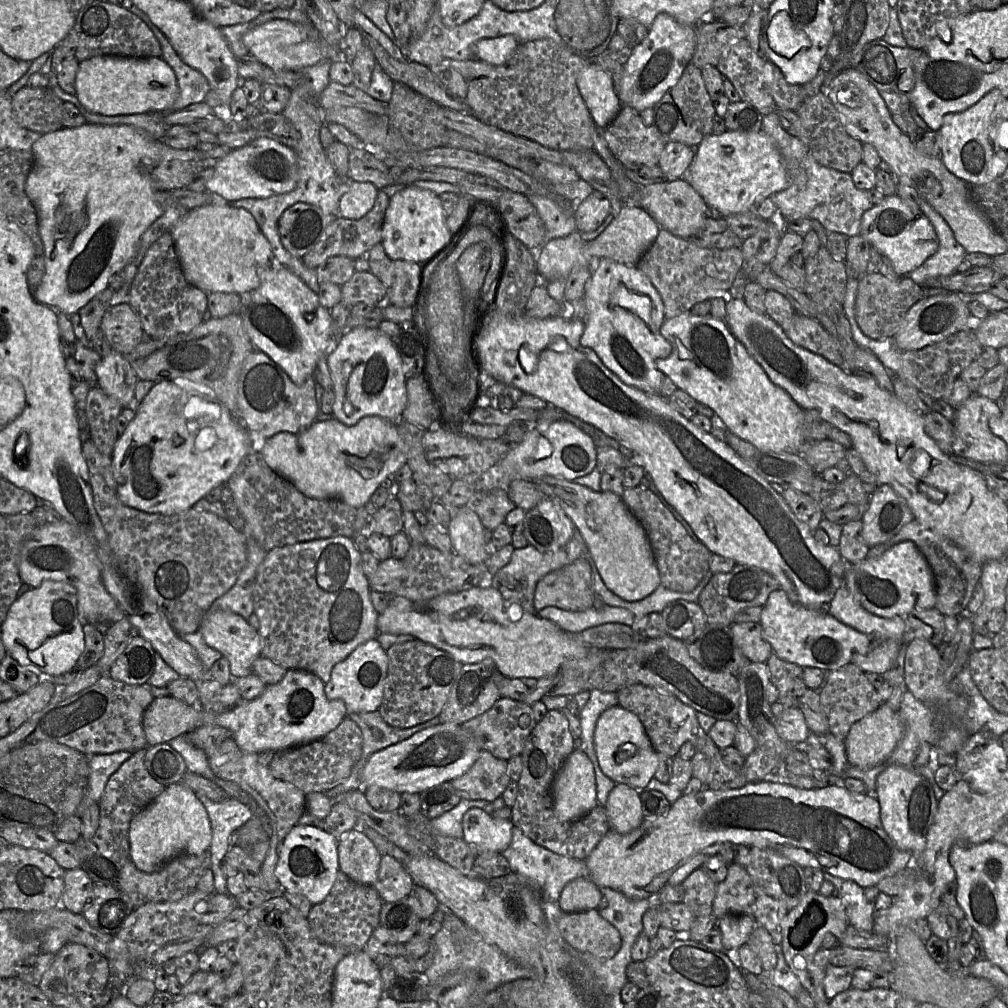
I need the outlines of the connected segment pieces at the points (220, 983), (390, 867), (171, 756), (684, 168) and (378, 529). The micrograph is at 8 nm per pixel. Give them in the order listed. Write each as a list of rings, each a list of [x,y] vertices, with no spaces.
[[[197,971],[194,973],[180,993],[175,996],[184,997],[189,994],[198,994],[214,1005],[221,1006],[227,999],[225,990],[225,979],[215,972]]]
[[[382,856],[374,888],[383,903],[396,902],[408,897],[415,886],[401,862],[391,856]]]
[[[169,743],[148,746],[144,761],[150,775],[164,786],[180,782],[187,772],[183,757]]]
[[[681,142],[666,143],[658,165],[668,181],[675,181],[687,175],[693,162],[691,147]]]
[[[391,496],[384,506],[371,518],[367,531],[389,538],[401,532],[404,527],[403,508],[396,496]]]

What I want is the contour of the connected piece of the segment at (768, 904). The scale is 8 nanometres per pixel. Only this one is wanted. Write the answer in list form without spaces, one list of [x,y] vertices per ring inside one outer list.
[[[757,895],[753,918],[756,925],[763,926],[771,935],[774,945],[782,942],[783,921],[788,912],[786,904],[767,895]]]

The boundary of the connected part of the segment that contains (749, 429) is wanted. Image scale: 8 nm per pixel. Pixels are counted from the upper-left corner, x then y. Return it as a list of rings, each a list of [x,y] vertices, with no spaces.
[[[687,311],[673,318],[666,318],[661,326],[661,335],[672,345],[672,353],[667,358],[656,360],[658,369],[670,377],[678,389],[688,393],[697,402],[711,407],[728,432],[765,451],[798,452],[808,443],[802,429],[804,410],[784,389],[770,380],[762,366],[731,333],[725,321]]]

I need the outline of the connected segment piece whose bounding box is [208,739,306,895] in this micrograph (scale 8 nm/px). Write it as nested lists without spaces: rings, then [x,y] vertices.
[[[234,739],[226,740],[208,757],[213,773],[218,778],[236,783],[250,794],[273,822],[270,848],[262,864],[262,874],[268,884],[267,893],[273,895],[279,894],[281,891],[284,893],[276,877],[276,866],[284,839],[291,829],[299,824],[302,815],[306,812],[306,794],[293,784],[275,778],[270,767],[262,765],[258,761],[259,753],[243,751]]]

